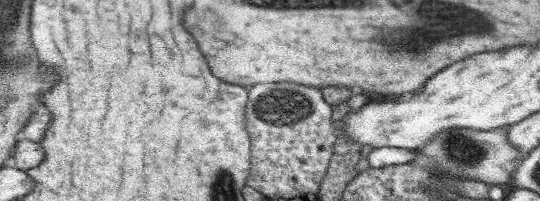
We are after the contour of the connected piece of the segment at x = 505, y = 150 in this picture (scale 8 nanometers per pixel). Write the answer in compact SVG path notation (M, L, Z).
M499 126L497 129L488 131L478 131L474 129L448 129L438 133L429 141L418 147L415 153L430 156L438 167L441 167L441 173L456 179L471 179L483 181L488 185L499 185L508 181L512 171L519 165L523 154L514 149L509 143L506 126Z

